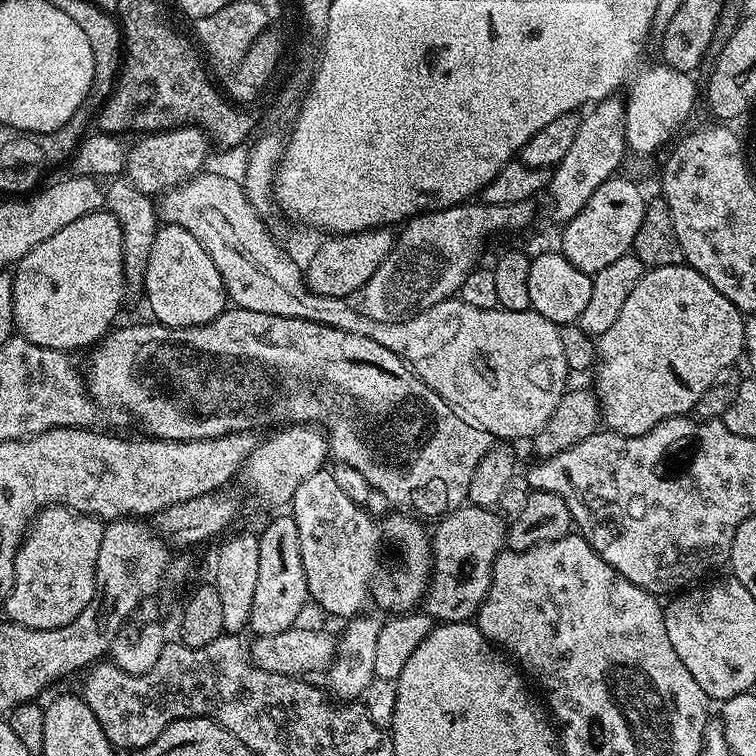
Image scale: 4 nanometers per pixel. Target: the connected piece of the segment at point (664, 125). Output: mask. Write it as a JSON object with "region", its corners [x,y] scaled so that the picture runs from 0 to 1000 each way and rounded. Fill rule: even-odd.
{"region":[[[873,82],[864,90],[843,93],[831,114],[825,140],[832,202],[843,201],[847,206],[857,206],[861,201],[870,200],[884,184],[888,187],[901,173],[898,169],[909,161],[910,152],[921,138],[921,111],[915,104],[911,97],[898,95]]]}

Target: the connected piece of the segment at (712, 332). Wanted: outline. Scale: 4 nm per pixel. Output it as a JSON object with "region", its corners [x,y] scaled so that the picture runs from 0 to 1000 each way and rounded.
{"region":[[[909,349],[856,356],[844,378],[833,384],[833,394],[828,394],[823,410],[817,410],[817,421],[812,421],[807,437],[792,444],[788,456],[786,520],[794,534],[798,565],[819,577],[848,577],[888,550],[914,546],[923,526],[929,526],[934,516],[948,512],[951,503],[947,501],[978,471],[980,475],[985,470],[984,425],[971,399],[950,389],[923,357]]]}

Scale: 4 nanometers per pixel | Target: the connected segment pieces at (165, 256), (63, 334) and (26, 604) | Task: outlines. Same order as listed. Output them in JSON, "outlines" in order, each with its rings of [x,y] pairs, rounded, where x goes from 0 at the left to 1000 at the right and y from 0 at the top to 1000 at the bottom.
{"outlines":[[[[218,295],[208,300],[204,325],[198,325],[198,347],[193,347],[189,390],[196,392],[200,422],[221,434],[267,431],[299,411],[294,362],[288,362],[283,341],[267,331],[267,320],[239,296]]],[[[134,278],[114,283],[114,288],[103,288],[103,294],[93,294],[93,299],[61,315],[61,320],[50,320],[40,336],[29,340],[20,351],[15,368],[19,399],[16,426],[25,443],[45,452],[45,458],[61,458],[66,463],[91,468],[99,467],[99,460],[120,462],[149,438],[155,427],[153,417],[167,393],[164,321],[156,288],[151,288],[148,280]]],[[[57,672],[36,709],[26,718],[26,726],[21,730],[19,743],[19,765],[16,779],[3,795],[3,804],[12,821],[17,825],[28,825],[45,833],[71,833],[98,823],[114,802],[119,802],[128,792],[127,776],[127,745],[130,743],[130,722],[135,722],[135,706],[139,689],[128,688],[126,683],[110,683],[106,677],[98,677],[94,672]]]]}

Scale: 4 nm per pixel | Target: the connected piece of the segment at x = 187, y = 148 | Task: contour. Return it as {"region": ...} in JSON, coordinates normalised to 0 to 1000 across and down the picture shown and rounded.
{"region":[[[228,169],[224,175],[197,175],[187,179],[169,202],[168,237],[183,251],[197,257],[216,257],[224,249],[237,249],[255,233],[271,226],[278,187],[265,169]]]}

